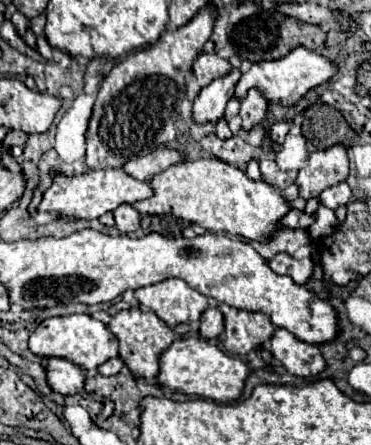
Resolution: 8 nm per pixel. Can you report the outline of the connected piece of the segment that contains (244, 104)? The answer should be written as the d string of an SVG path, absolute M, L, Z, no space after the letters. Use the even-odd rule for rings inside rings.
M251 88L245 96L245 100L241 100L241 110L239 116L243 120L243 128L253 128L255 124L259 124L261 120L265 120L267 116L267 106L269 102L261 96L259 88Z

